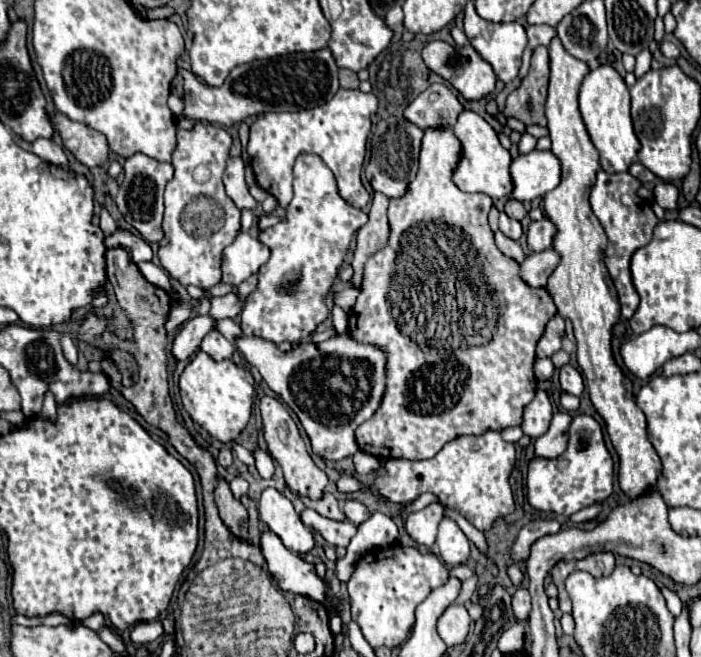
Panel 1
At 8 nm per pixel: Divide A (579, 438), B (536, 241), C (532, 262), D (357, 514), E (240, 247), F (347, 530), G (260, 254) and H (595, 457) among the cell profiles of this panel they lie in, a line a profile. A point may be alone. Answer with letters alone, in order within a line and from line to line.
A H
B
C
D
E G
F

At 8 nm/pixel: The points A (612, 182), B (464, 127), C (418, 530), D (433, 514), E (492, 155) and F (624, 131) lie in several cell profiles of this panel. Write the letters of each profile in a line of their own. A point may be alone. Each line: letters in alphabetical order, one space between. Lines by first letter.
A
B E
C D
F

